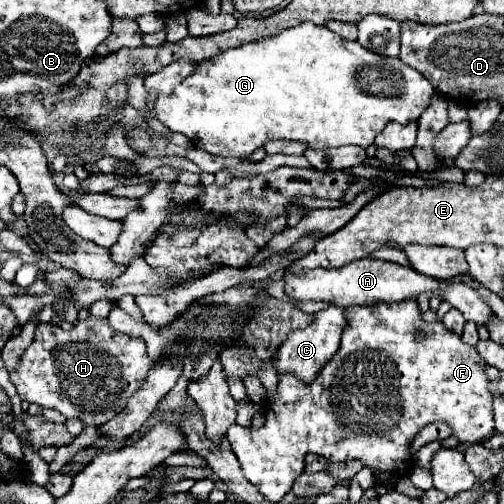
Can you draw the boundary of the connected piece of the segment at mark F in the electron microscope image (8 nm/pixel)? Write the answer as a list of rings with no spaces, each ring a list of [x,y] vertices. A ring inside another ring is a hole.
[[[415,298],[391,304],[371,304],[371,306],[349,306],[347,328],[341,336],[341,346],[337,354],[321,368],[313,382],[303,382],[291,374],[281,374],[277,382],[275,396],[263,402],[265,424],[261,428],[244,428],[233,424],[227,430],[227,440],[245,470],[245,478],[257,486],[257,490],[271,502],[281,502],[281,498],[291,490],[291,484],[305,468],[305,454],[321,454],[329,462],[347,462],[361,458],[369,462],[375,474],[403,474],[412,456],[407,448],[413,436],[431,422],[447,422],[453,436],[463,444],[473,444],[483,438],[493,436],[495,416],[493,416],[493,394],[489,390],[487,366],[479,356],[475,346],[461,340],[459,334],[447,330],[443,322],[425,322],[419,302]],[[415,330],[425,330],[427,340],[415,342]]]

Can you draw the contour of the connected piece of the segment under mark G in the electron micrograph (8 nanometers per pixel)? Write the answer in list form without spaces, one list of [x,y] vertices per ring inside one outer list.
[[[303,22],[275,36],[227,50],[207,62],[203,60],[197,64],[193,78],[185,78],[177,84],[173,94],[157,94],[153,112],[173,132],[185,134],[193,146],[213,156],[249,158],[261,144],[277,138],[305,142],[315,150],[339,148],[345,144],[367,148],[387,122],[395,120],[407,124],[417,120],[429,106],[433,94],[435,90],[429,80],[403,60],[373,54],[359,42],[337,36],[327,26]]]

